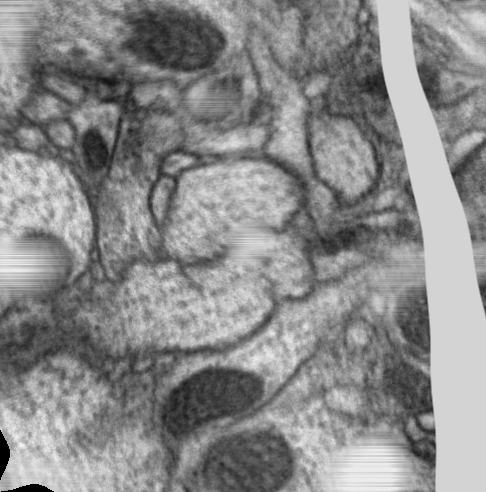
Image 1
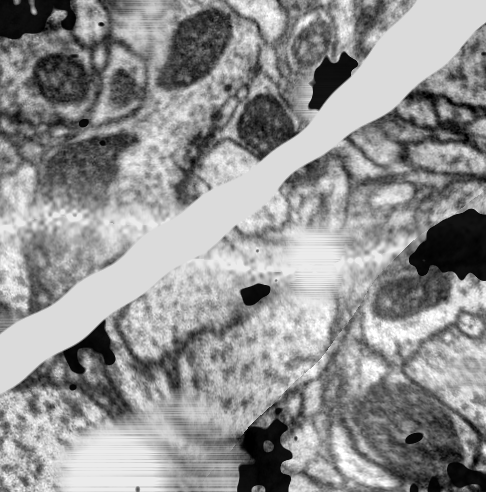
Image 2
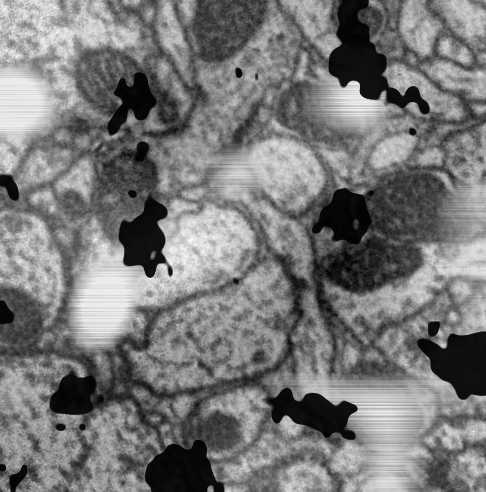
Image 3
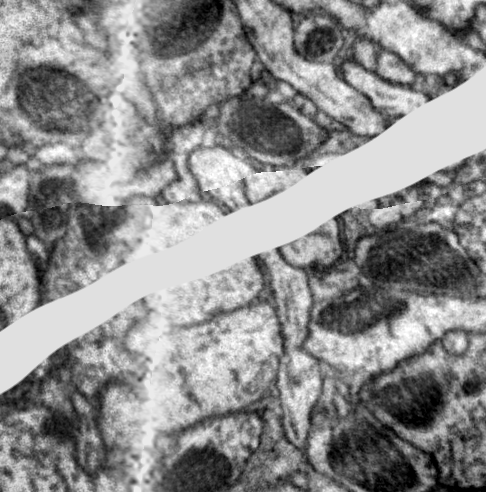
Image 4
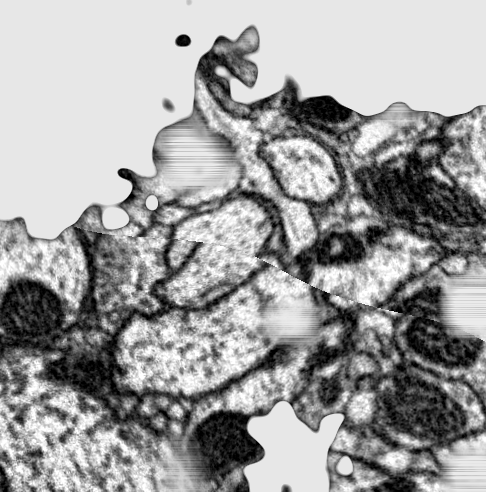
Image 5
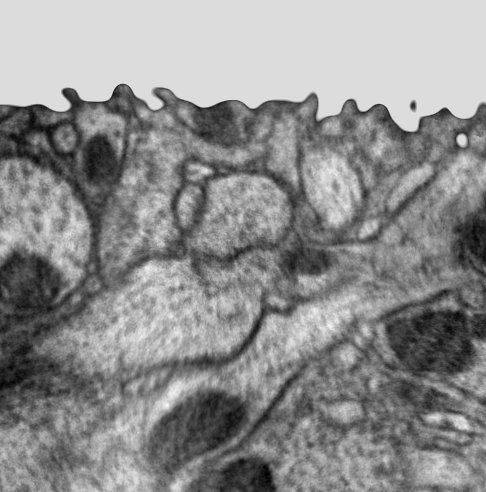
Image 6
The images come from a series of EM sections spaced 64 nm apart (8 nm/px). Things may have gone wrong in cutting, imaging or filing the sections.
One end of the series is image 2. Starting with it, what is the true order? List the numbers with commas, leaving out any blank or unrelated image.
2, 3, 4, 5, 1, 6

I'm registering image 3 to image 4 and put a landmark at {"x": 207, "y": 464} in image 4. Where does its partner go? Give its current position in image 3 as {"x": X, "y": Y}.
{"x": 222, "y": 426}

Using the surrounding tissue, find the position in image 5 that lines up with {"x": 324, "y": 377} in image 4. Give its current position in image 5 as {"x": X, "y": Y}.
{"x": 362, "y": 328}

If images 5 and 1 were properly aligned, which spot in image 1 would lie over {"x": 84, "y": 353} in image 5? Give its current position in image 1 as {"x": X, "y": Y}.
{"x": 92, "y": 304}

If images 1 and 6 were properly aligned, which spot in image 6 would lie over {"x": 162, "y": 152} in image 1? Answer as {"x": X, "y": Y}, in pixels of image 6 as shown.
{"x": 179, "y": 161}

